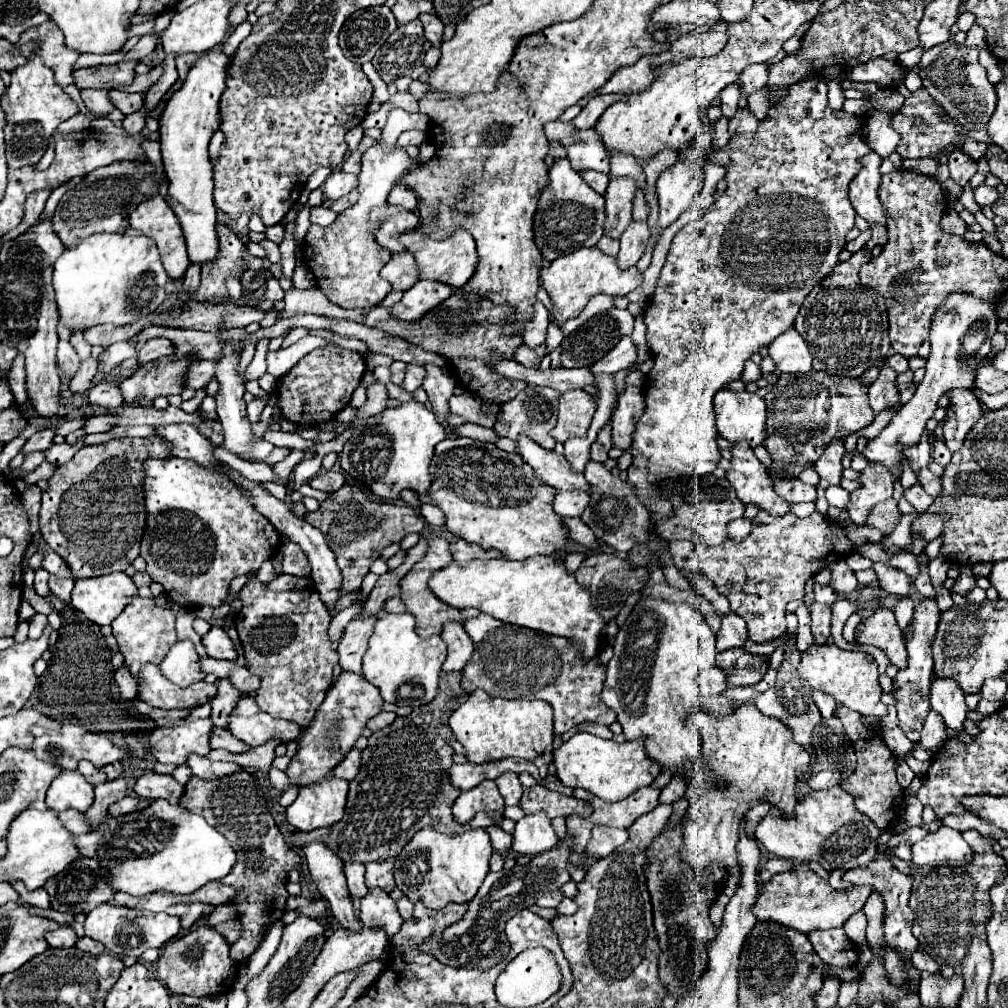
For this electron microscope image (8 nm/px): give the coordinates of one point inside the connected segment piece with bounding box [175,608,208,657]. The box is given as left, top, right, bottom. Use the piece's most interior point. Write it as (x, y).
(184, 617)

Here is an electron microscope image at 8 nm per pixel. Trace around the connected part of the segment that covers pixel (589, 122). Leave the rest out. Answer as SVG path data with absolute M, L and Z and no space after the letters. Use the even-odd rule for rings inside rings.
M614 93L614 95L596 95L590 99L590 103L580 111L580 115L572 121L572 125L582 131L582 129L592 129L596 125L596 121L600 119L600 115L604 113L606 107L610 107L614 101L622 99L620 93Z

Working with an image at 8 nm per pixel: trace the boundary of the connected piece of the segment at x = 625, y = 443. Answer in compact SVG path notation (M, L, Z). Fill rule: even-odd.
M624 385L618 393L618 405L612 415L612 443L618 449L628 449L636 421L644 413L644 393L640 387Z

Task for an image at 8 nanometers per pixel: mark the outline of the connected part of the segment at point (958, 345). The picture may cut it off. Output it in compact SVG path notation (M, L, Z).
M956 291L950 293L940 305L932 317L930 327L930 343L932 351L928 355L926 363L926 375L922 383L918 385L914 397L892 417L892 421L882 429L882 433L868 441L862 455L868 461L888 465L892 475L900 473L900 453L906 445L916 445L920 441L920 435L926 427L926 421L932 419L938 399L948 391L956 387L974 387L974 375L976 365L990 353L990 339L996 333L996 313L994 303L982 301L974 297L970 291Z

